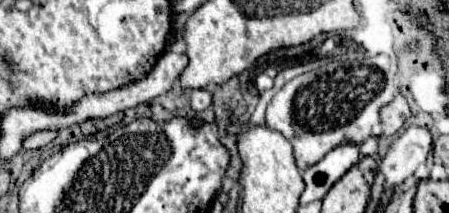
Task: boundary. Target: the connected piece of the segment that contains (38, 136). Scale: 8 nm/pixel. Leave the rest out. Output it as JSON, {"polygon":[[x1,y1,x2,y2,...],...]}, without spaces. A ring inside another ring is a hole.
{"polygon":[[36,131,32,133,26,141,24,141,24,149,40,149,44,145,48,145,52,139,48,139,48,133,44,131]]}

